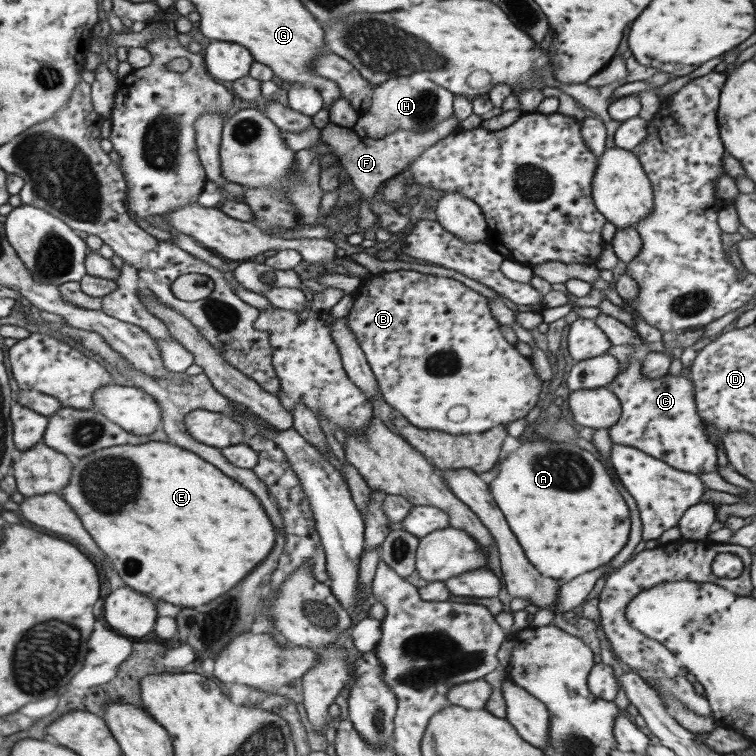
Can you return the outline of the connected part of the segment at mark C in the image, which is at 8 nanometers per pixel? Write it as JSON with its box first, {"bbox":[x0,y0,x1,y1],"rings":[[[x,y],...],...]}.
{"bbox":[607,354,717,474],"rings":[[[631,354],[627,359],[627,369],[619,373],[607,386],[619,399],[621,414],[619,420],[609,427],[609,440],[612,444],[632,446],[648,456],[661,460],[671,468],[679,469],[691,474],[713,472],[717,466],[717,452],[704,431],[704,422],[697,415],[694,401],[694,386],[691,380],[681,375],[664,376],[659,379],[649,379],[641,373],[641,354]]]}

